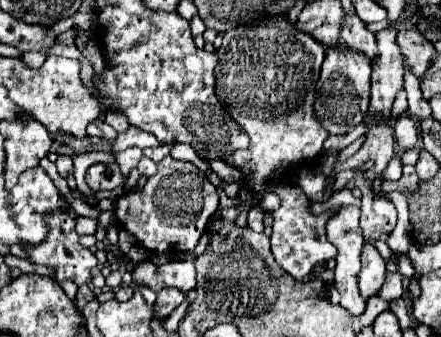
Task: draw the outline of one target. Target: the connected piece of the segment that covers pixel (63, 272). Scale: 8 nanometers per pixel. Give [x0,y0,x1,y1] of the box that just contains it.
[22,208,98,286]

